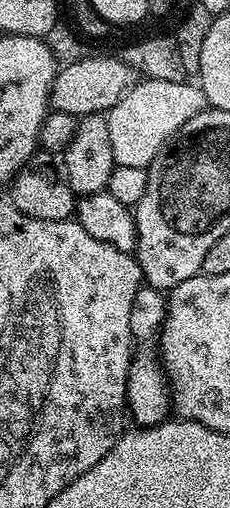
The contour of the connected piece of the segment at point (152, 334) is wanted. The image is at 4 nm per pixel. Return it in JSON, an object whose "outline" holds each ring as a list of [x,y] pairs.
{"outline":[[[146,284],[140,286],[137,296],[133,296],[133,312],[131,313],[131,336],[134,342],[133,357],[129,376],[127,377],[127,410],[136,427],[159,426],[168,421],[172,413],[171,387],[163,373],[161,359],[157,353],[159,331],[163,329],[163,321],[167,315],[168,295],[155,290]]]}

